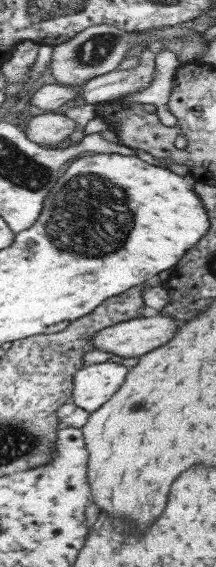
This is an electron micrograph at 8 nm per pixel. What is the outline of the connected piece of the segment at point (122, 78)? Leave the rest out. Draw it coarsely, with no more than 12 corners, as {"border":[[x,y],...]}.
{"border":[[157,54],[90,79],[78,89],[88,104],[143,92],[156,80]]}

